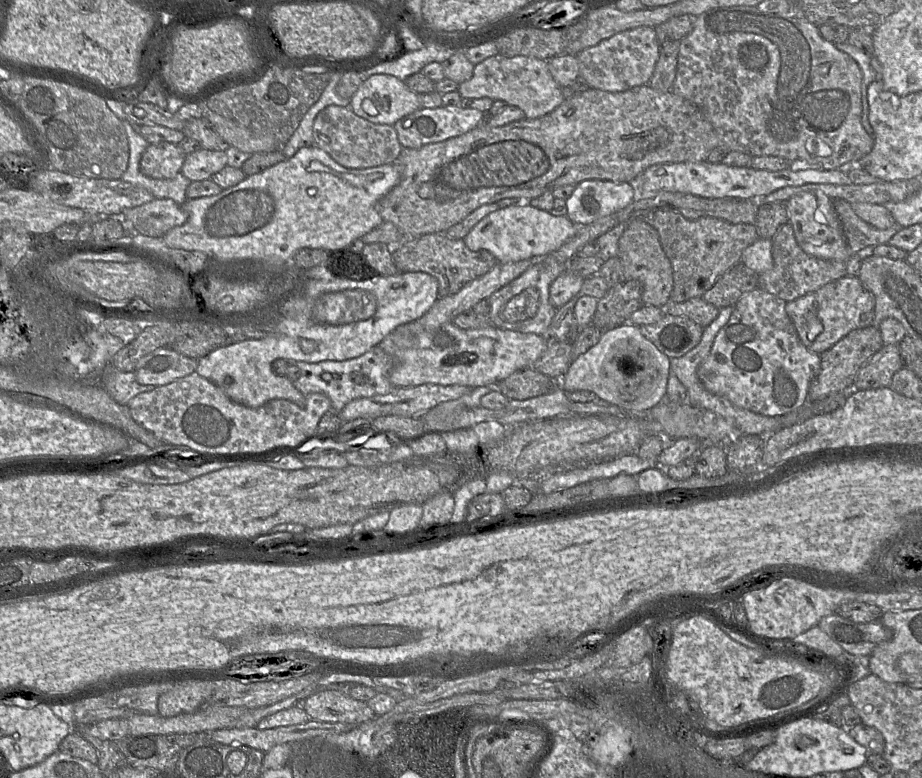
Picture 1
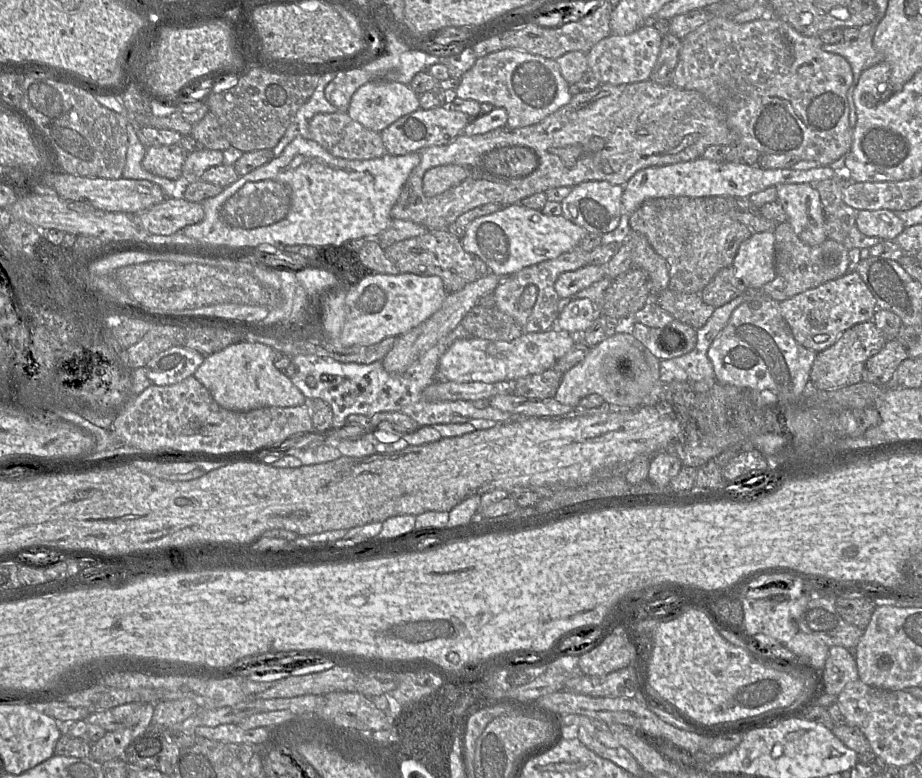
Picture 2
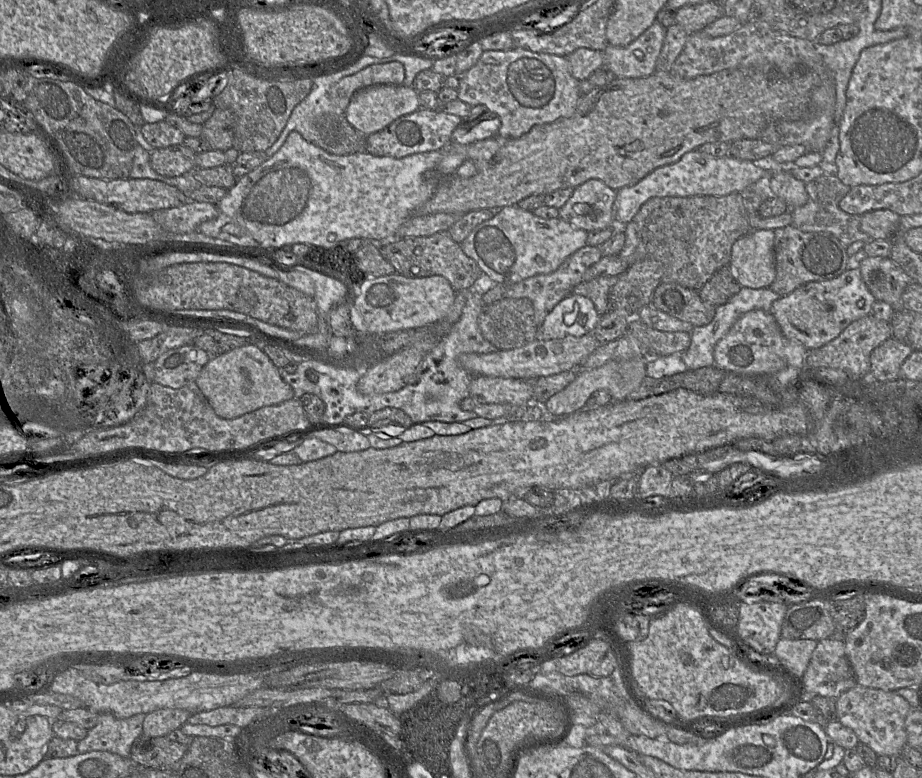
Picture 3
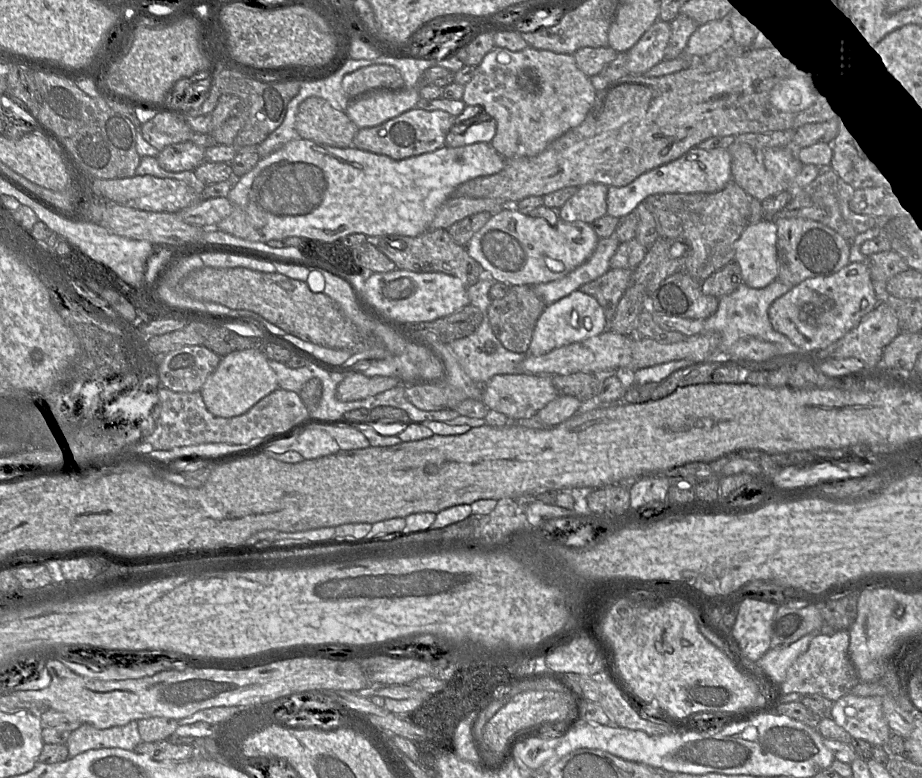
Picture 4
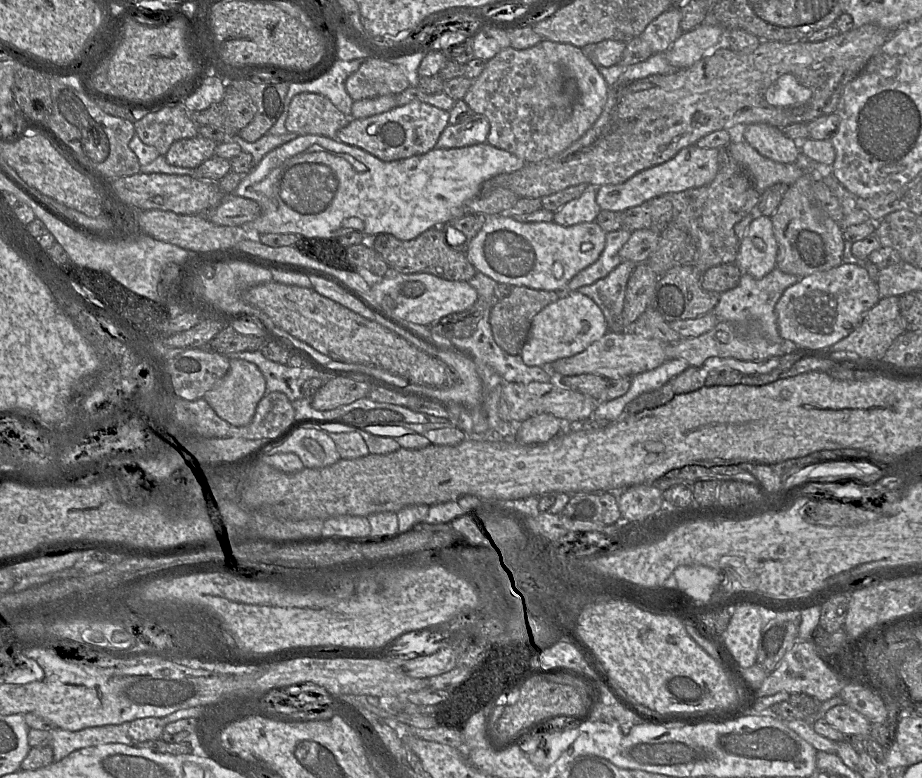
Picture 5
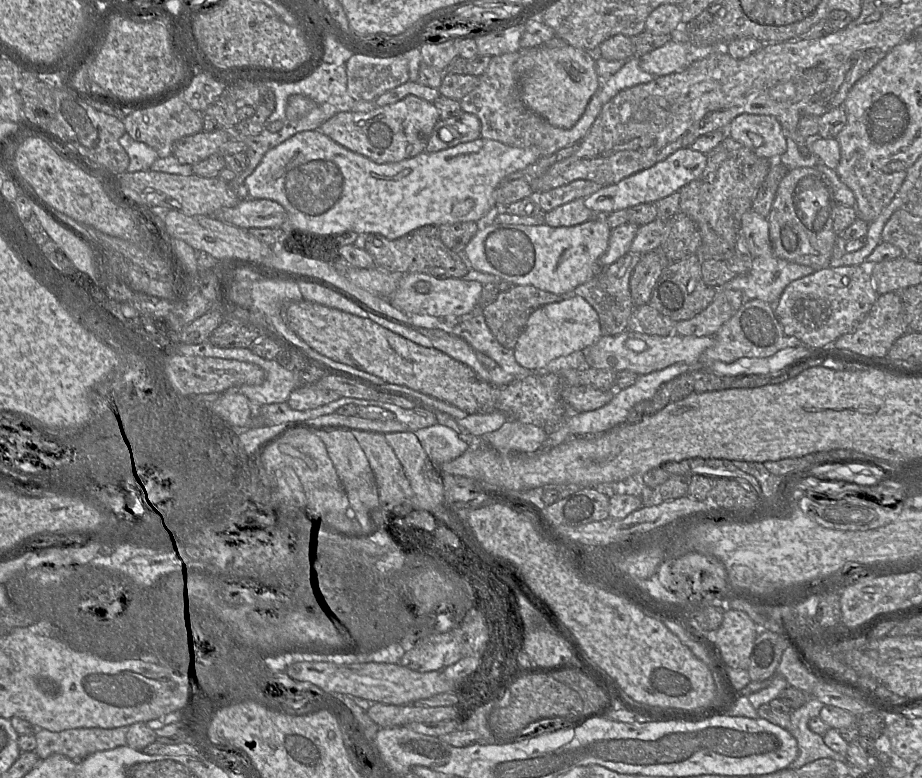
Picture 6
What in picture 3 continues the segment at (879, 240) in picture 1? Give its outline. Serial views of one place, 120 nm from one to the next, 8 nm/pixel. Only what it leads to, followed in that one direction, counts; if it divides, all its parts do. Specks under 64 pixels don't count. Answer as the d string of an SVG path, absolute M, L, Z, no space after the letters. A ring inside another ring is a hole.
M826 172L806 183L808 201L803 206L790 209L792 225L804 232L830 233L846 247L855 241L869 242L870 237L860 229L861 216L848 214L839 207L839 202L850 189L833 172Z

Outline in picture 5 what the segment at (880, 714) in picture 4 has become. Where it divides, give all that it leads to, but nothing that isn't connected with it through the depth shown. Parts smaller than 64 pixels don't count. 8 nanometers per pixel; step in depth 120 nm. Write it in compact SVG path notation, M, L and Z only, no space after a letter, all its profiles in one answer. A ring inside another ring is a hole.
M846 704L836 705L824 716L825 721L845 736L869 736L871 722Z

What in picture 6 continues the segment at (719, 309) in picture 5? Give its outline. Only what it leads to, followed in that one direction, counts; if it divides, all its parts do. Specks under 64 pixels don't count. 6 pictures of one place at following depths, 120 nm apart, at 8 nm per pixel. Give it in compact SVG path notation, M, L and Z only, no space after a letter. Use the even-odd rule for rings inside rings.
M771 254L752 258L748 274L736 275L720 288L738 289L749 300L760 299L774 305L790 283L814 271L809 266L792 263Z

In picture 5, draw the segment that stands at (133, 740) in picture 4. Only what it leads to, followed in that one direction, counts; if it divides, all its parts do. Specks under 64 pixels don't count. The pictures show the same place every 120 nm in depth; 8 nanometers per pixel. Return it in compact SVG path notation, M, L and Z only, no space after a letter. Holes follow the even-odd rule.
M129 722L119 725L89 727L79 731L68 731L59 728L50 730L53 760L59 762L79 749L101 744L120 743L133 745L129 736Z

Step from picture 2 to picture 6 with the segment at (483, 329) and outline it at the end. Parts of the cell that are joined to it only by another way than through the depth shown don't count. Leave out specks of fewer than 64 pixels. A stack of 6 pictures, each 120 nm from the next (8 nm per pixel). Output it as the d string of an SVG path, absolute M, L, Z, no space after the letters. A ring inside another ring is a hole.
M517 285L512 286L507 291L499 292L495 300L483 308L482 314L488 328L497 341L505 348L514 349L520 334L524 330L528 317L534 310L546 304L559 302L574 296L574 290L556 295L540 290L532 285Z

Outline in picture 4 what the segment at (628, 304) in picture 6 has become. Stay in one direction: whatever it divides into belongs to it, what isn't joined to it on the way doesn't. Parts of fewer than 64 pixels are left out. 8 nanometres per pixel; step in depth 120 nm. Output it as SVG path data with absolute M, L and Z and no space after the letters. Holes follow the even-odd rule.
M609 269L599 278L578 290L593 296L603 308L607 323L614 317L617 304L631 284L633 269Z

